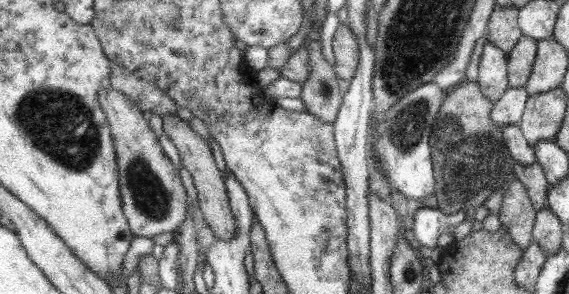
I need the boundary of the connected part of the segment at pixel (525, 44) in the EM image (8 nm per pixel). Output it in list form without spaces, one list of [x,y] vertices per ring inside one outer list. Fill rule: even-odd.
[[[523,35],[507,54],[509,87],[525,87],[531,77],[538,55],[538,41]]]

